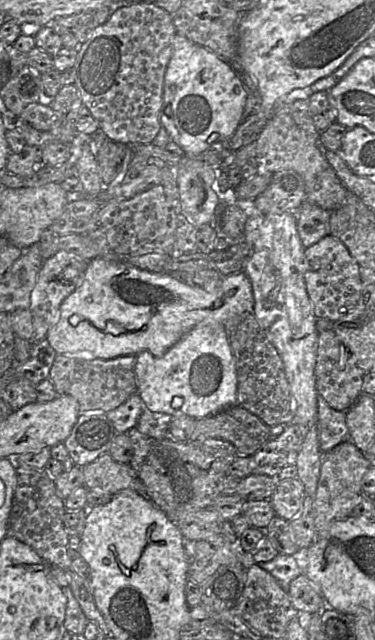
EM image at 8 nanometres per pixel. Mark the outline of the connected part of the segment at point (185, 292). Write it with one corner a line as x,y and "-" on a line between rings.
96,257
89,261
81,284
61,303
59,319
45,338
61,355
87,351
95,358
108,360
122,355
137,355
145,350
155,357
162,357
197,325
222,324
230,330
240,319
253,313
253,308
252,284
243,271
223,277
215,291
207,292
180,281
168,272
152,272
128,262

